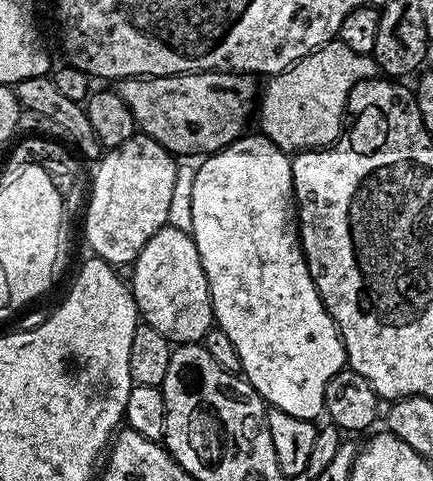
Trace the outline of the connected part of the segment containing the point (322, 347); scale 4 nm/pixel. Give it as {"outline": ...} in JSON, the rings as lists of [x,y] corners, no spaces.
{"outline":[[[243,134],[239,139],[231,141],[227,147],[206,155],[200,161],[202,164],[196,165],[191,186],[191,226],[193,227],[191,235],[199,250],[203,270],[207,274],[209,293],[213,299],[213,319],[216,327],[222,328],[227,334],[227,338],[231,338],[231,342],[235,345],[244,379],[249,381],[249,384],[260,394],[269,408],[278,408],[287,414],[295,414],[295,418],[316,421],[317,415],[320,417],[325,411],[327,382],[331,382],[333,375],[346,367],[345,344],[341,341],[337,323],[329,317],[329,311],[326,310],[321,295],[317,292],[317,287],[305,261],[305,251],[301,248],[299,221],[293,199],[293,161],[290,153],[275,146],[263,134],[249,135]]]}

